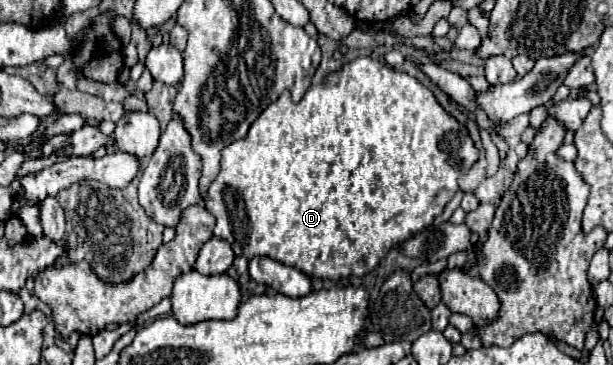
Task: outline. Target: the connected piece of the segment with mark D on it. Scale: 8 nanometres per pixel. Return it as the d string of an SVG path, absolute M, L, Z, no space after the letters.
M356 58L344 64L340 70L328 74L322 80L322 84L312 86L296 104L290 100L290 92L282 92L282 96L256 118L246 138L222 150L222 160L220 160L222 168L214 184L210 184L208 188L206 210L210 210L216 218L214 236L228 240L232 244L234 254L244 254L248 260L250 256L268 256L286 266L298 268L310 278L318 276L324 280L340 280L352 274L364 276L378 266L378 262L388 254L390 248L402 244L416 232L428 228L434 222L434 218L444 212L450 198L458 192L458 178L472 168L478 156L480 152L474 146L474 140L470 138L466 126L460 124L438 104L430 88L420 84L414 76L408 76L406 72L396 72L394 68L390 68L380 60Z

